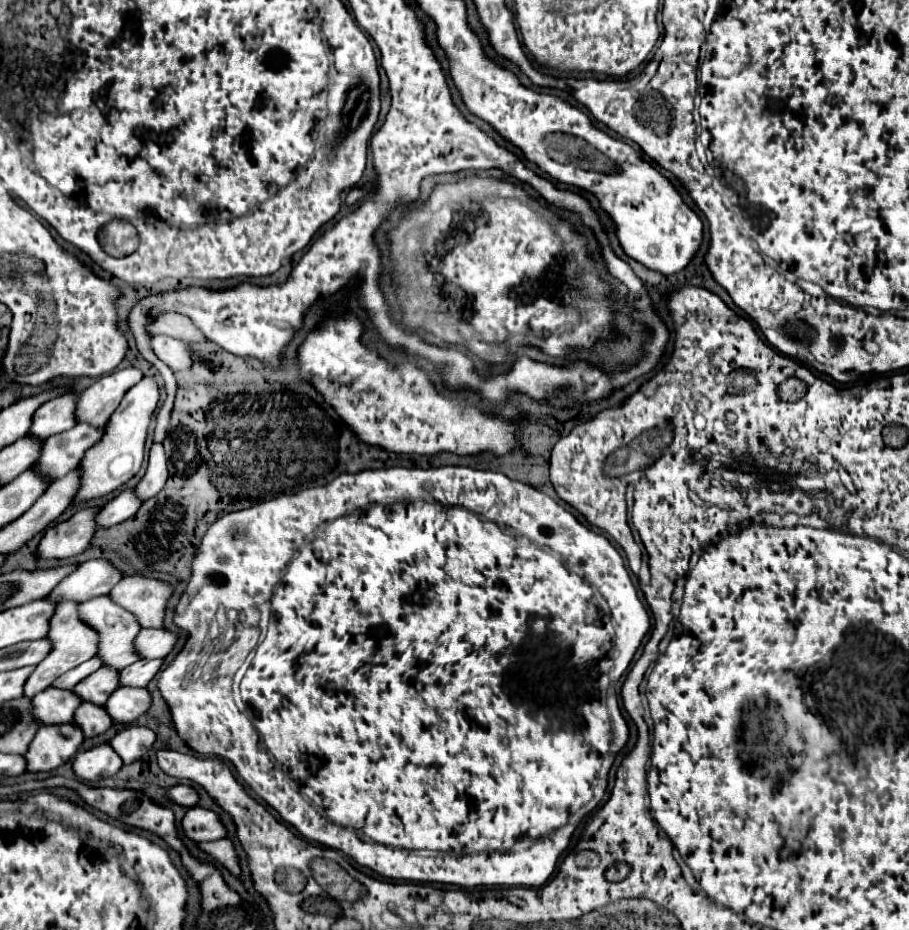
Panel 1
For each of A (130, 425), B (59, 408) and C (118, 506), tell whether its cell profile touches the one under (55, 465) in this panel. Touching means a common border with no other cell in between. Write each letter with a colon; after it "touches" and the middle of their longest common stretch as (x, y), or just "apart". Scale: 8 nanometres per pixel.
A: touches (92, 444)
B: touches (59, 432)
C: apart

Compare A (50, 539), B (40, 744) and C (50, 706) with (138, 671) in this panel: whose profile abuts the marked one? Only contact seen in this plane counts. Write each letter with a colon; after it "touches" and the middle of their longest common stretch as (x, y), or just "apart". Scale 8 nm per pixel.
A: apart
B: apart
C: apart

